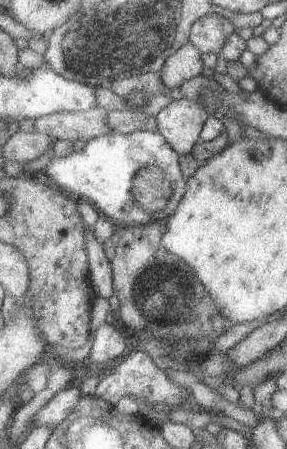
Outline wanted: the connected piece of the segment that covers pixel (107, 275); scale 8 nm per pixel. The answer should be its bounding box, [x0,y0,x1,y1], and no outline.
[86,227,115,298]

